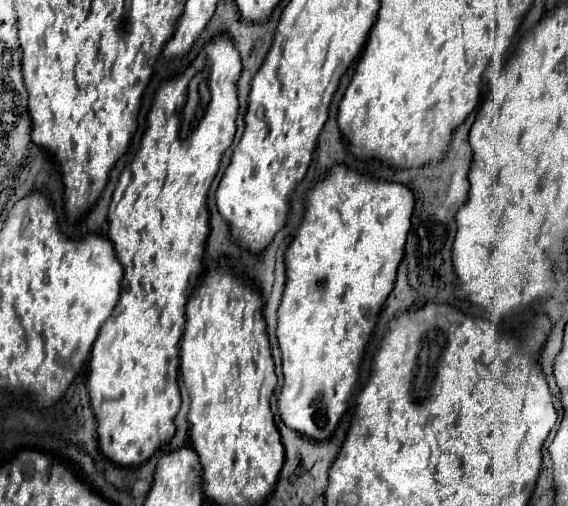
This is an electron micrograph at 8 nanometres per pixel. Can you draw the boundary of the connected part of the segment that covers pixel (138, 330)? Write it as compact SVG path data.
M227 32L215 36L211 42L207 42L199 54L195 56L195 60L173 80L169 80L169 84L161 84L153 96L151 102L151 110L147 116L147 130L141 138L139 150L135 154L135 158L121 170L117 188L113 192L113 200L109 206L109 238L115 246L117 252L117 260L123 266L123 280L121 280L121 294L119 294L119 302L113 310L113 314L103 322L99 336L91 348L91 358L89 358L89 378L87 378L87 392L91 398L91 408L95 412L95 418L99 422L97 434L99 434L99 446L103 450L103 454L113 460L119 466L139 466L143 464L161 444L167 444L173 434L175 434L175 424L173 418L179 412L181 406L181 396L179 396L179 388L177 388L177 370L179 370L179 340L183 334L183 326L185 326L185 304L189 294L197 288L197 282L203 274L203 254L205 254L205 242L209 236L209 210L207 210L207 192L209 186L221 166L221 158L225 154L225 150L233 144L233 136L235 136L235 118L237 118L237 80L241 74L241 58L239 52L231 40L231 36Z

